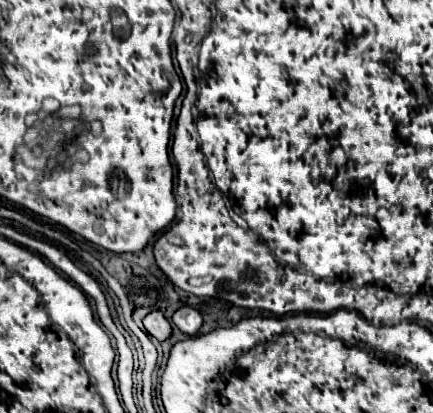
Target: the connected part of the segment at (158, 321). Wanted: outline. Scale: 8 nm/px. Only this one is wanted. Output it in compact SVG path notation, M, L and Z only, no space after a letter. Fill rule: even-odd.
M154 310L150 312L146 318L144 318L144 328L154 336L158 338L160 342L162 340L168 340L170 334L172 334L172 326L170 322L164 318L164 314L160 310Z

